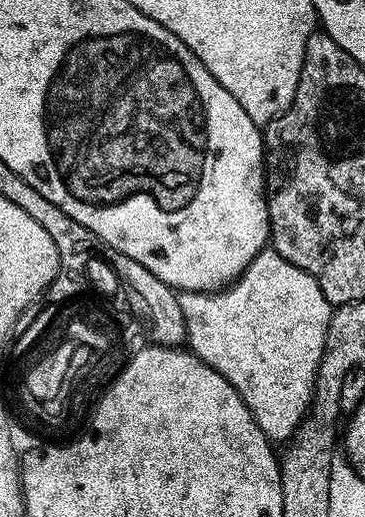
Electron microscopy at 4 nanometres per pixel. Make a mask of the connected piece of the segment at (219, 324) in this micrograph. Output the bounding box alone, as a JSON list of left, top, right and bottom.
[178,248,333,444]

